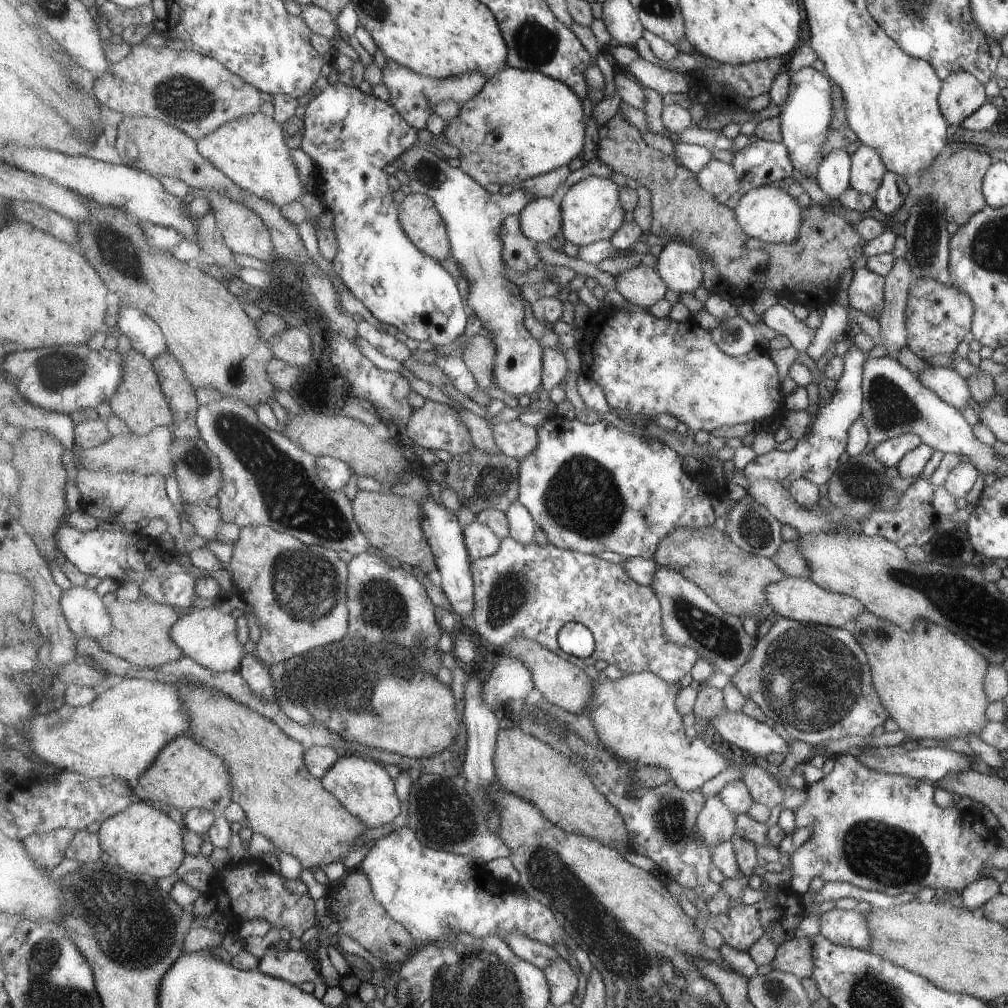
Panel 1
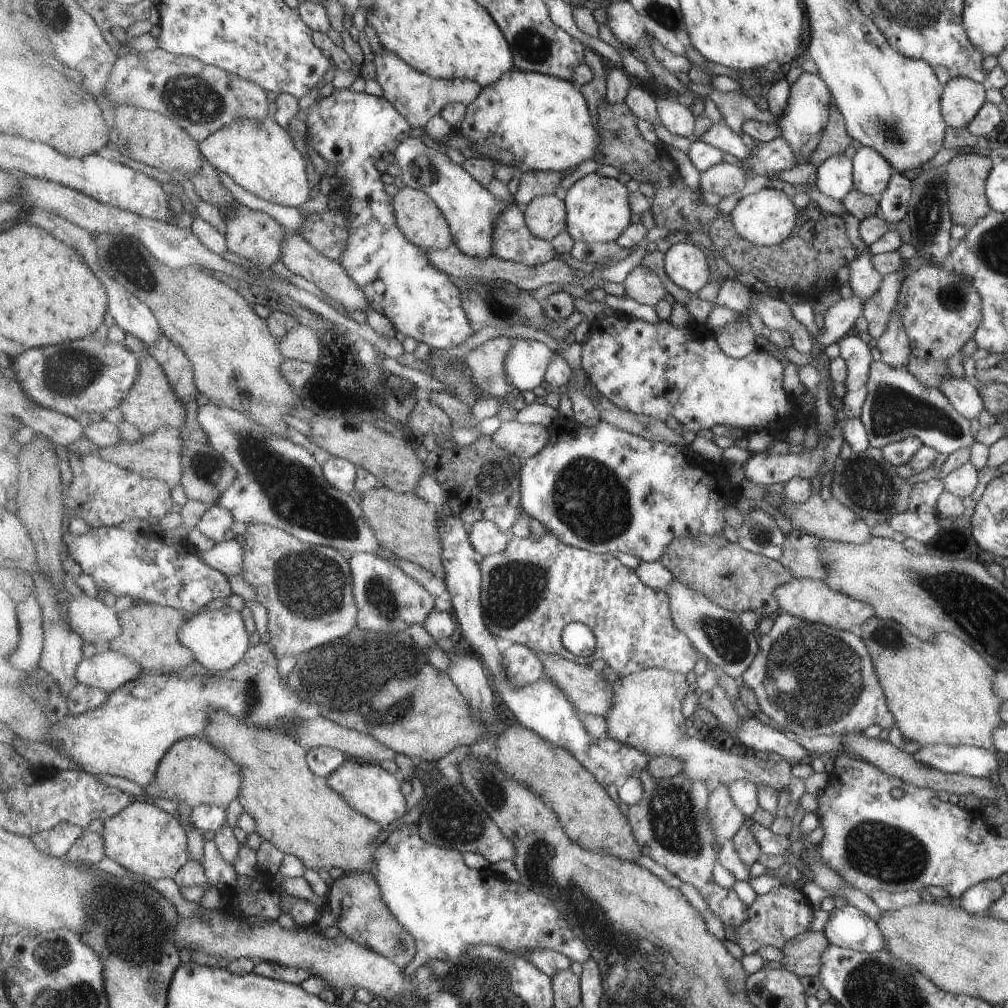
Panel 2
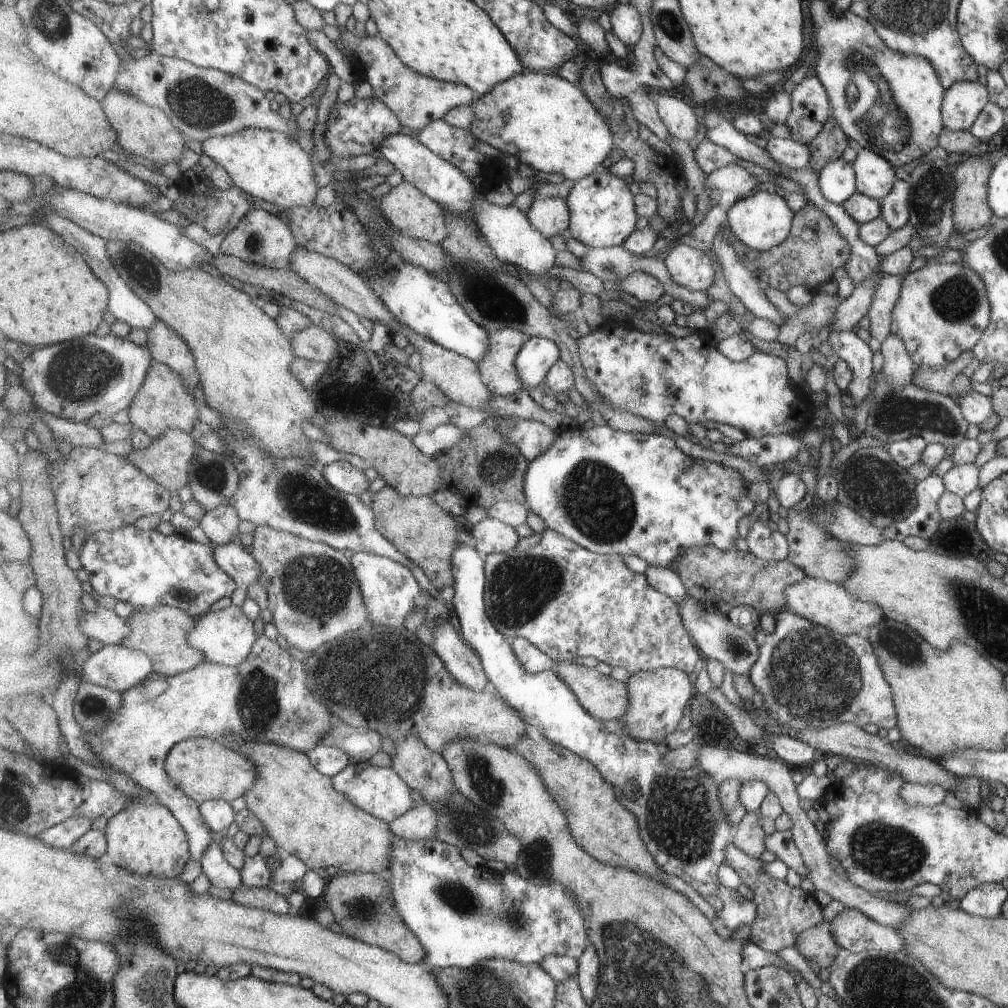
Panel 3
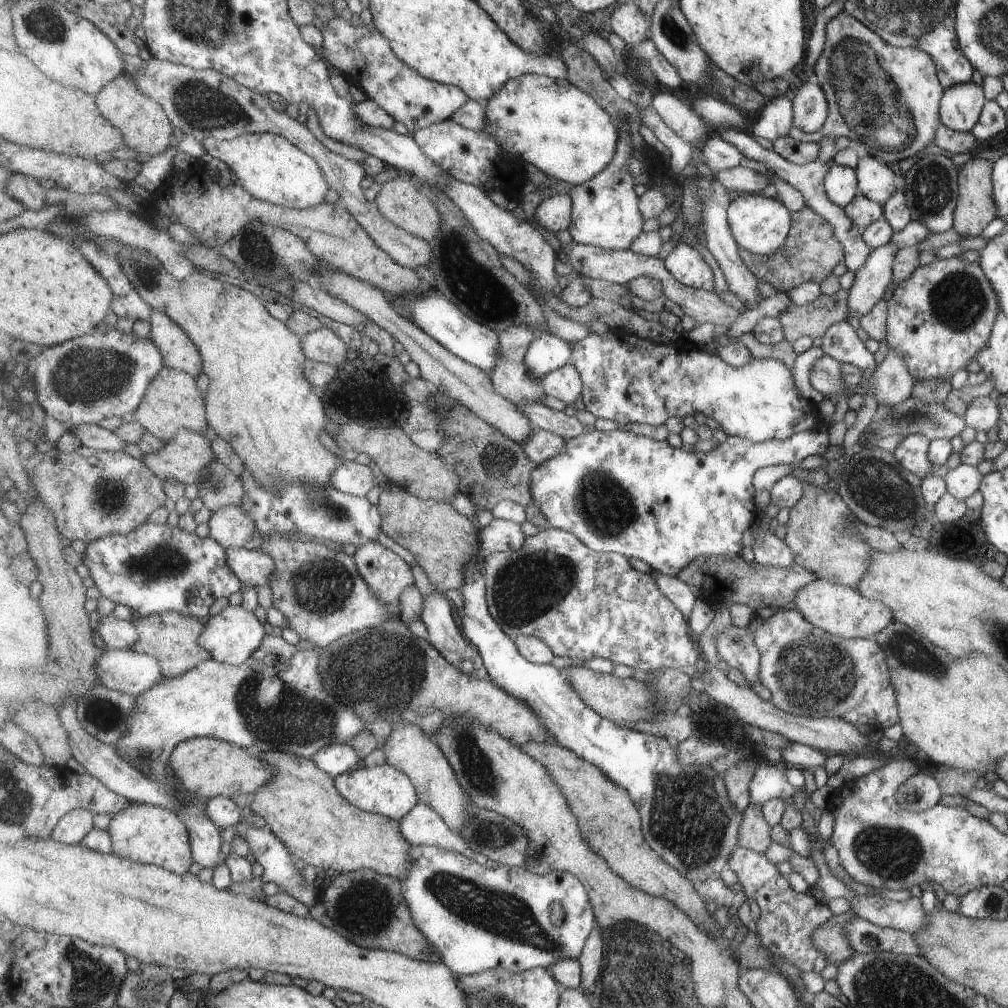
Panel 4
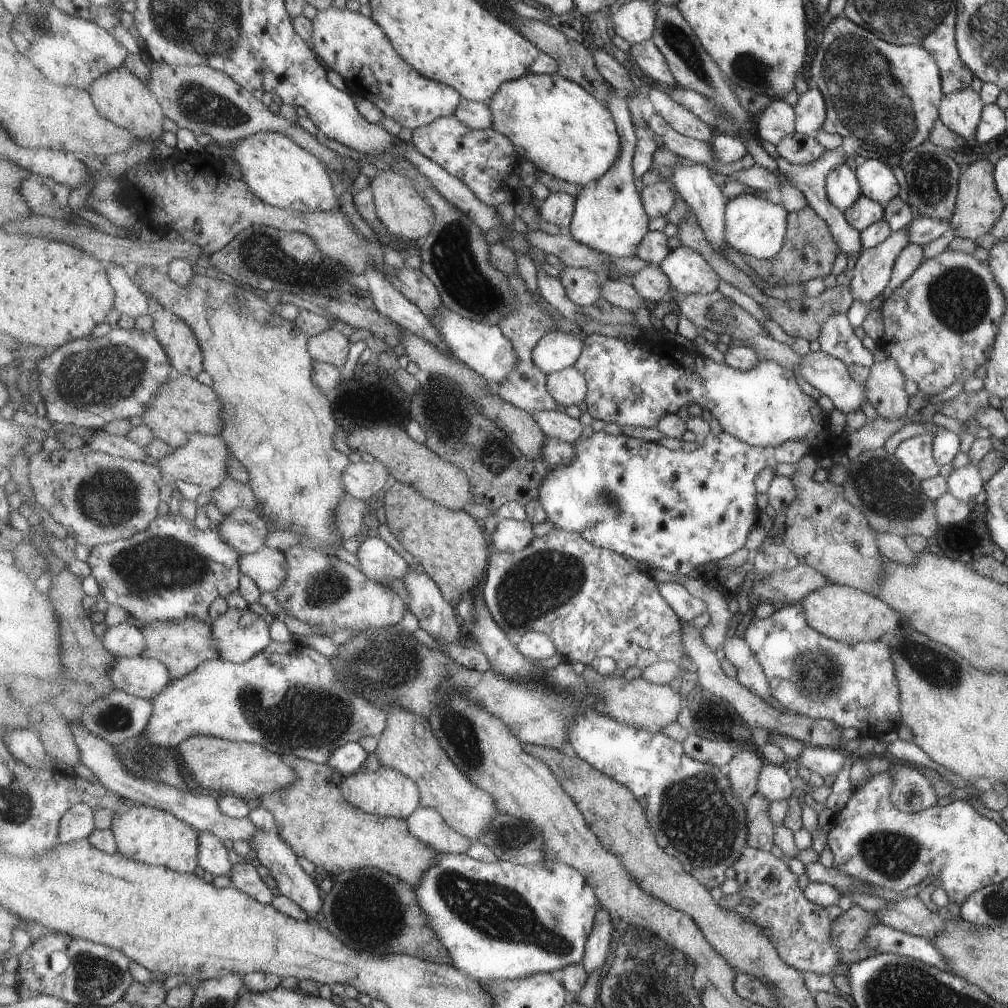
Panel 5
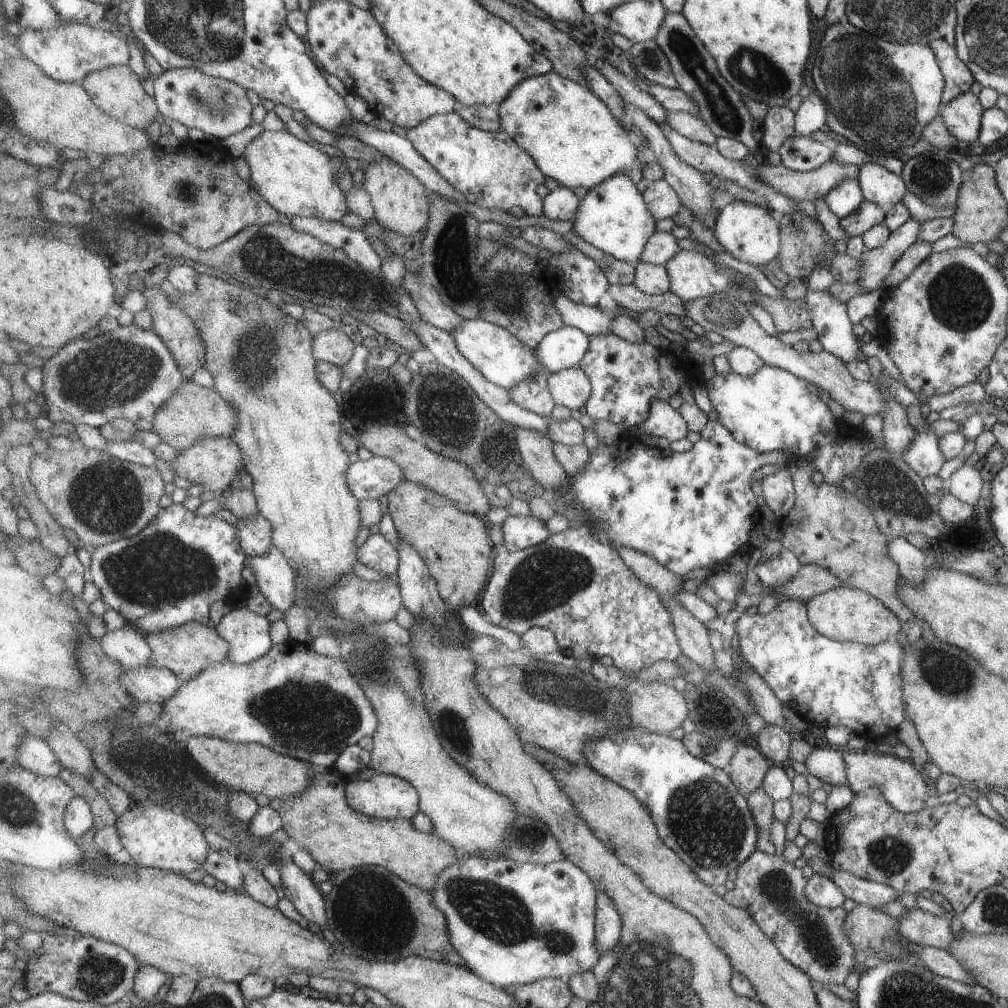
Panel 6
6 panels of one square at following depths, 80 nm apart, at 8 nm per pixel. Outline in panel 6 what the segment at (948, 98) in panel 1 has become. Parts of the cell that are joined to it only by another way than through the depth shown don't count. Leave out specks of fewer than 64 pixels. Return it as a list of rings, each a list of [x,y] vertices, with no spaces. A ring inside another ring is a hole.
[[[971,91],[962,92],[955,99],[939,106],[939,116],[949,132],[961,144],[976,140],[980,131],[980,118],[983,108],[978,96]]]

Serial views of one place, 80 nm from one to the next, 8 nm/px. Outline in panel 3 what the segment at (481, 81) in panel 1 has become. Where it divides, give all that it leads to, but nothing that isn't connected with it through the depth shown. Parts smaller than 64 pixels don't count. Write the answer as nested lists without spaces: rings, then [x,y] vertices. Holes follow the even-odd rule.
[[[346,30],[341,35],[336,45],[351,61],[358,74],[358,81],[367,80],[374,90],[374,96],[388,104],[389,108],[400,116],[404,126],[412,129],[414,133],[422,131],[434,120],[443,119],[446,112],[459,105],[472,105],[479,97],[467,85],[448,83],[415,72],[397,56],[393,47],[379,34],[373,38],[364,34],[363,38],[358,38],[353,31]]]

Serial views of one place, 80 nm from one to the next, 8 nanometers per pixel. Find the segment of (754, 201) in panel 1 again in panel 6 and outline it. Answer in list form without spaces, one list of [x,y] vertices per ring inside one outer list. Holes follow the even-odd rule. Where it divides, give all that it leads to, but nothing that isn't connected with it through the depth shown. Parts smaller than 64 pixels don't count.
[[[733,201],[720,212],[713,233],[725,252],[759,268],[771,262],[782,251],[782,227],[777,222],[780,216],[780,213],[770,209],[768,203],[755,205],[746,201]]]

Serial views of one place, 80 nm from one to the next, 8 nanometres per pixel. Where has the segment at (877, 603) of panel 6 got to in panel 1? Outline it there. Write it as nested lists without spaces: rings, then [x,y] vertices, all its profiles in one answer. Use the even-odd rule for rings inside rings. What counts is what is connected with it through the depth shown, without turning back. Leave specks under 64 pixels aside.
[[[785,577],[779,582],[771,583],[766,590],[768,603],[775,612],[775,617],[785,617],[800,623],[815,623],[833,628],[845,628],[849,620],[853,620],[864,610],[861,601],[839,593],[822,589],[809,579],[801,577]]]

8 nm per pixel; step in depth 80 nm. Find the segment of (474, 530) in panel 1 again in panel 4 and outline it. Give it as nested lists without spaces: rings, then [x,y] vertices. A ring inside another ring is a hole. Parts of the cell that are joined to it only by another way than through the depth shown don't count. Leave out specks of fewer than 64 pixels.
[[[497,517],[479,532],[480,546],[485,554],[520,550],[527,538],[522,524]]]

